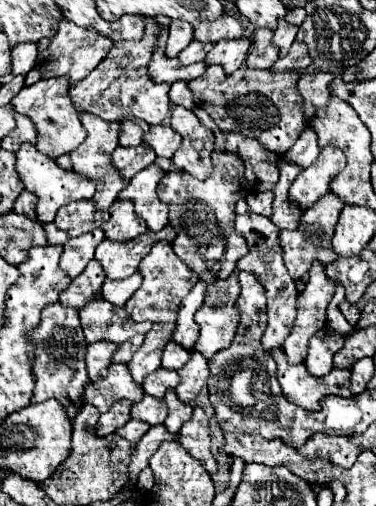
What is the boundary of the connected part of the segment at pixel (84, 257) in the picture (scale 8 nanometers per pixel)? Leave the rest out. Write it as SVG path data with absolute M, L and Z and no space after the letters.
M92 230L86 232L82 236L70 238L64 244L64 252L60 258L60 268L70 276L76 278L82 274L82 270L86 268L86 264L94 258L94 250L96 246L104 240L104 232L102 230Z

